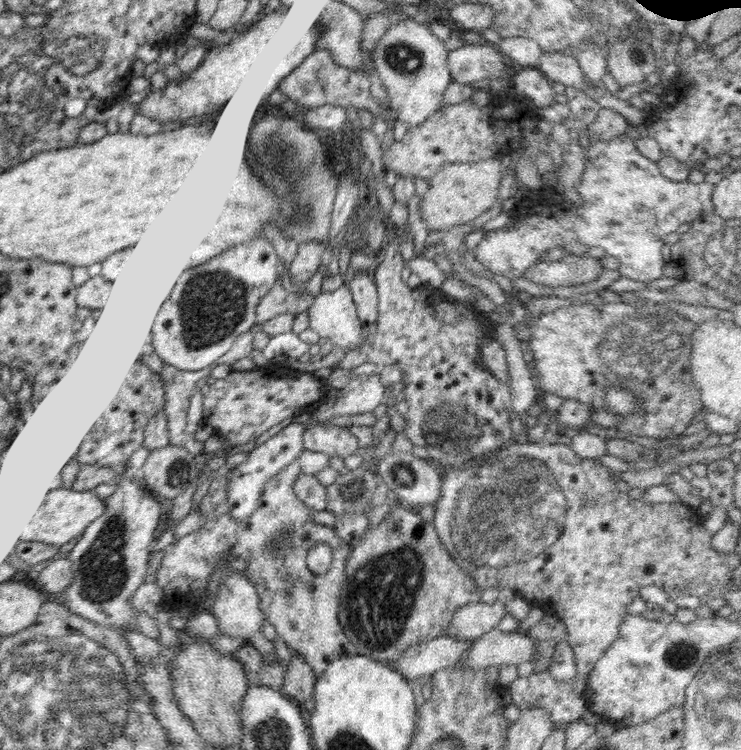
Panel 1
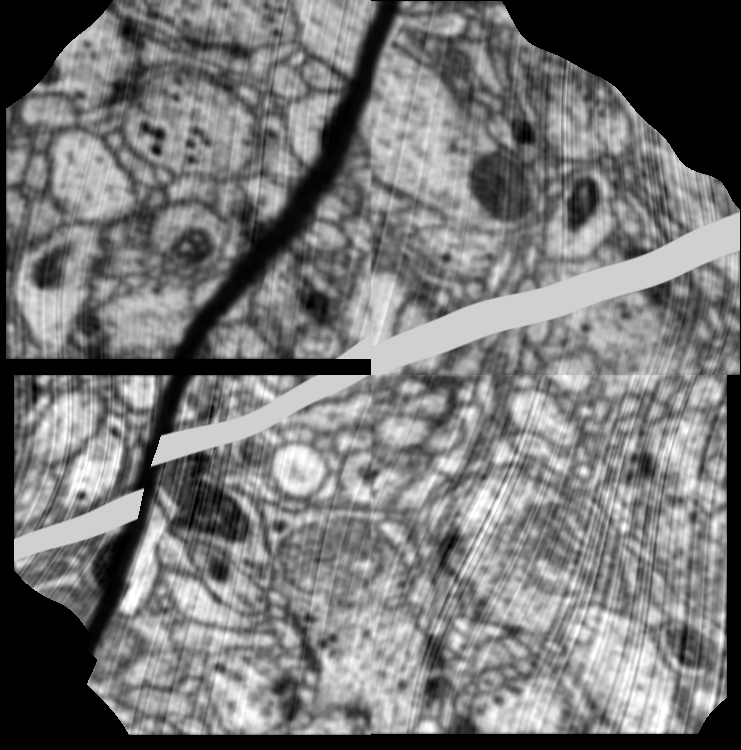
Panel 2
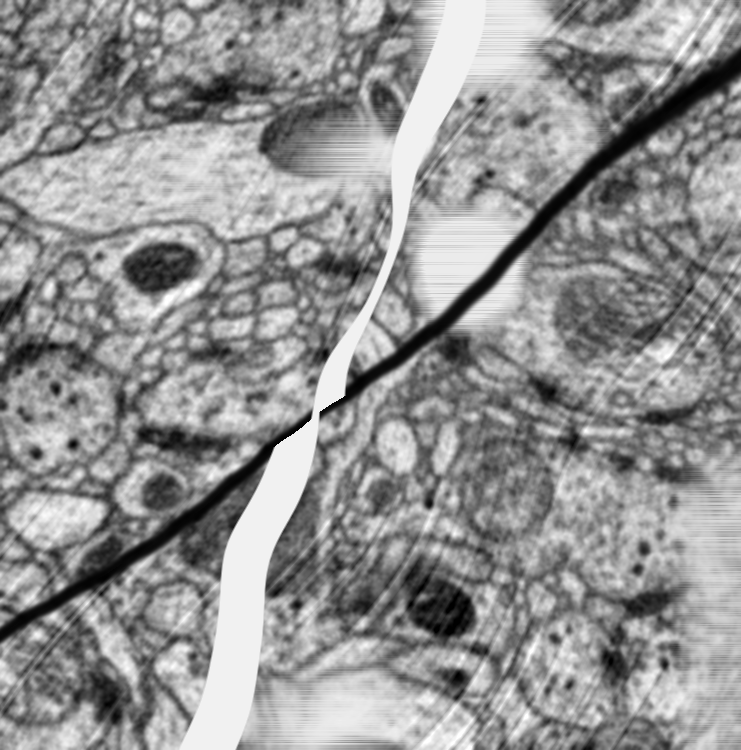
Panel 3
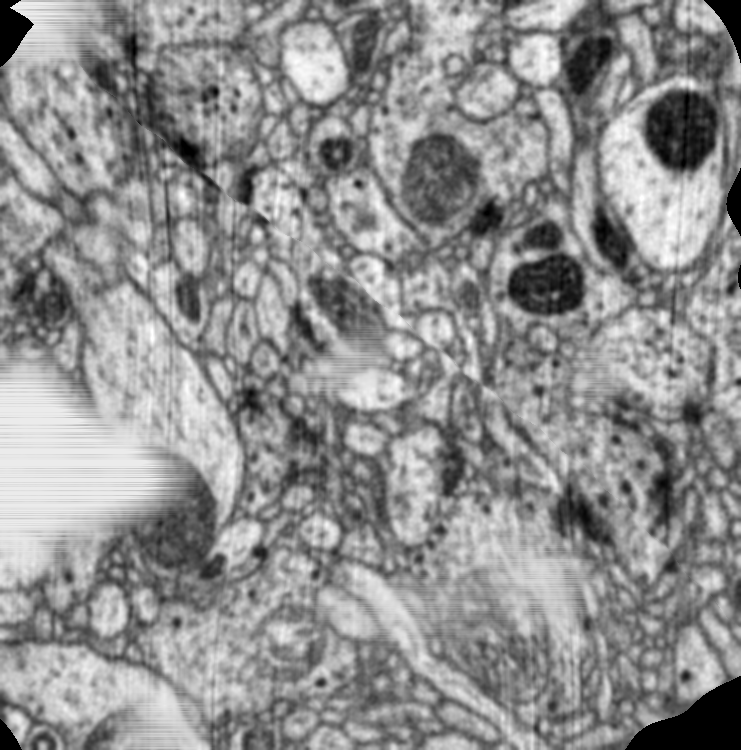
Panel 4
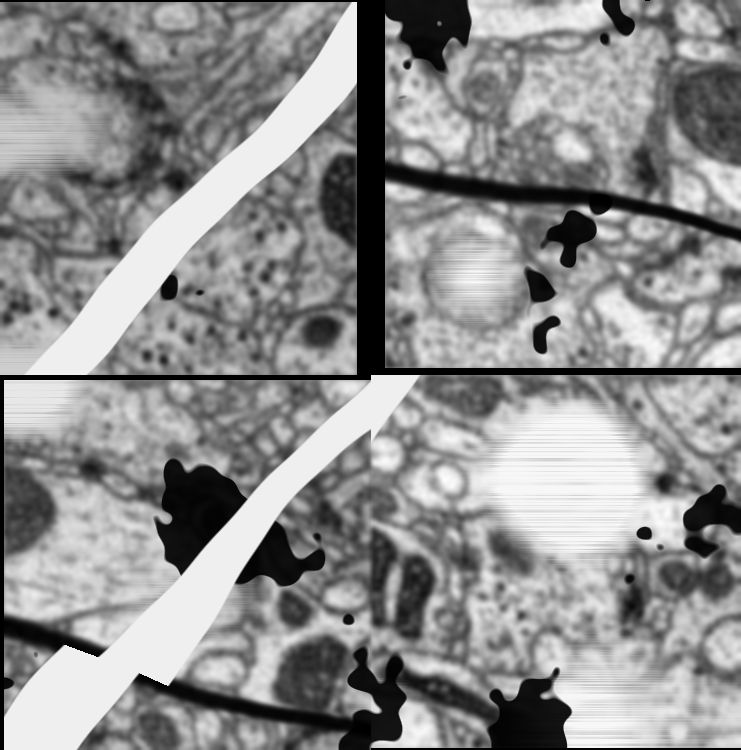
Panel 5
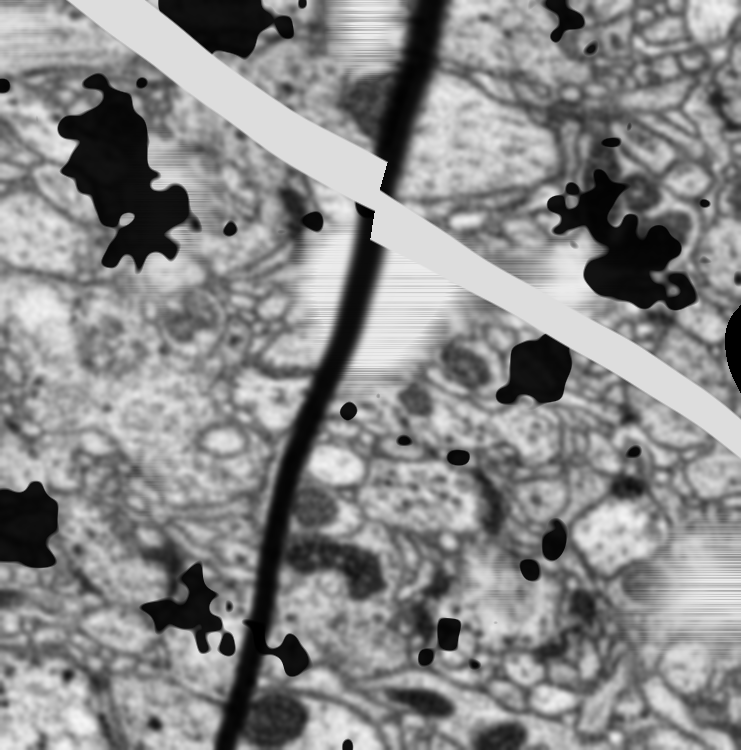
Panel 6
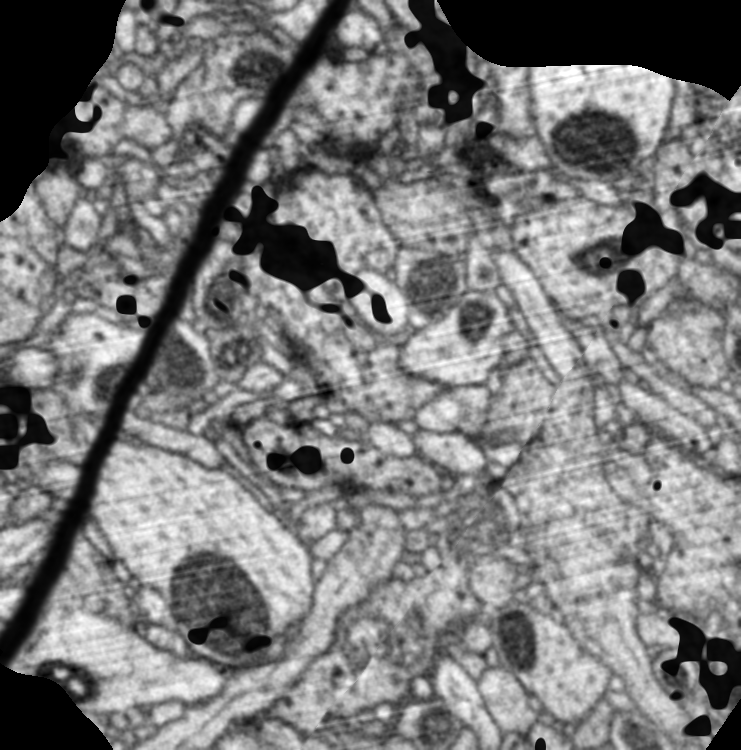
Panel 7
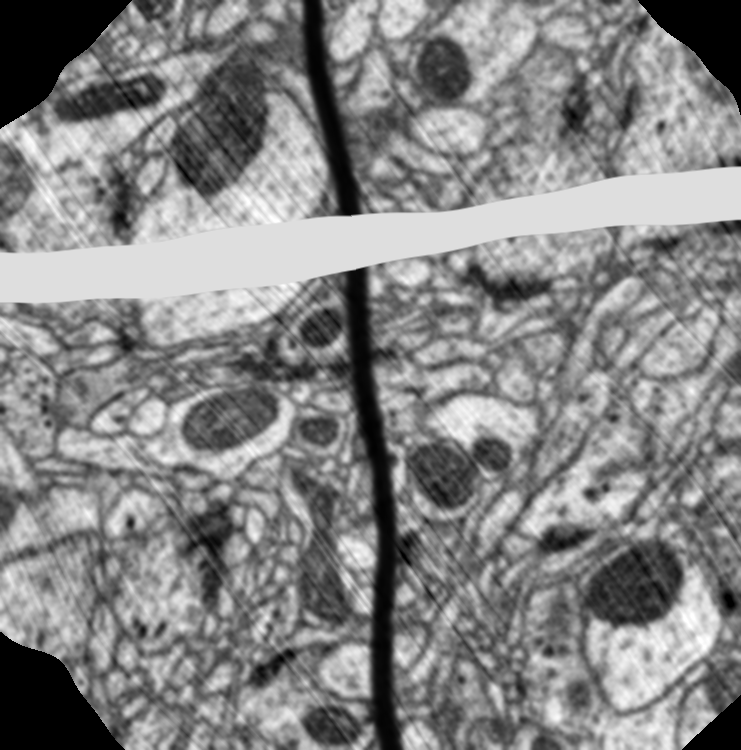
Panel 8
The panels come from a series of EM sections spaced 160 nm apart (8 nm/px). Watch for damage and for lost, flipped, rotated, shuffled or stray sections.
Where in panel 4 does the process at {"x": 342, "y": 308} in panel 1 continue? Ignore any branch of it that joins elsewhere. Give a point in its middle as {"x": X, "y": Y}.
{"x": 367, "y": 388}

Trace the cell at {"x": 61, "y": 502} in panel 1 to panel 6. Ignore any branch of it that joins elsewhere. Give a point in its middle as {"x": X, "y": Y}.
{"x": 629, "y": 527}

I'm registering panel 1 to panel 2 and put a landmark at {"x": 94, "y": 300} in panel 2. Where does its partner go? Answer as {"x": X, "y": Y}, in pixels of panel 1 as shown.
{"x": 152, "y": 578}

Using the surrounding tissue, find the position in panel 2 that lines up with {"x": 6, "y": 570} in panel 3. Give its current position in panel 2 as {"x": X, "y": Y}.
{"x": 20, "y": 205}

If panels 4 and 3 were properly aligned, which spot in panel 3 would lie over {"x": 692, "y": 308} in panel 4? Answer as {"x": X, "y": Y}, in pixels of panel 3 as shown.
{"x": 534, "y": 723}

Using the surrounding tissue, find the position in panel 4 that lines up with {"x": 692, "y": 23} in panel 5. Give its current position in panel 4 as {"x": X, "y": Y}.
{"x": 119, "y": 607}

